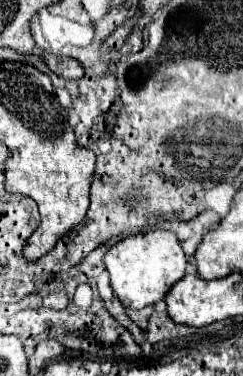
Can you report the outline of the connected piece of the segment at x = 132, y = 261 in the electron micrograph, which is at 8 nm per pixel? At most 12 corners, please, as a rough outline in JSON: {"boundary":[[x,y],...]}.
{"boundary":[[173,232],[119,240],[103,256],[125,308],[165,298],[185,276]]}

